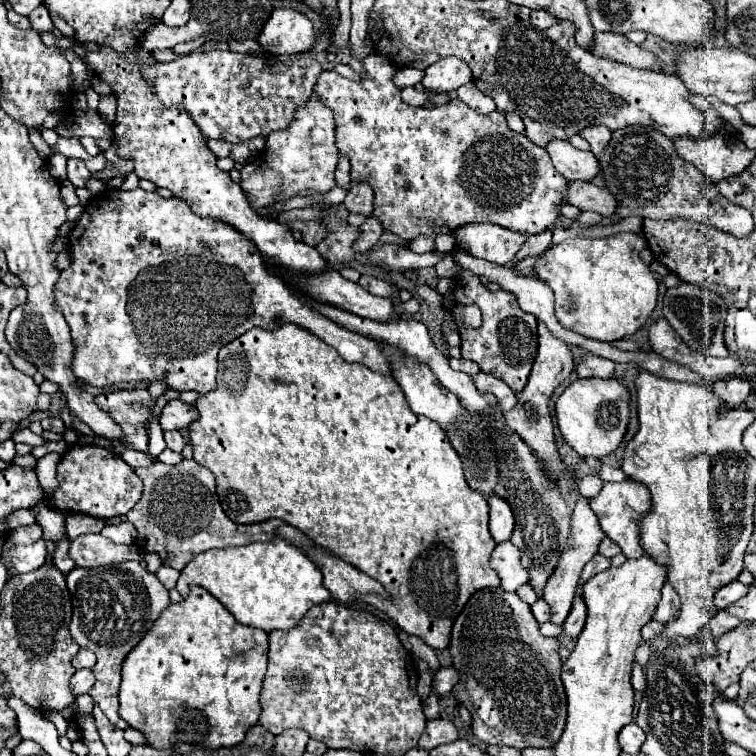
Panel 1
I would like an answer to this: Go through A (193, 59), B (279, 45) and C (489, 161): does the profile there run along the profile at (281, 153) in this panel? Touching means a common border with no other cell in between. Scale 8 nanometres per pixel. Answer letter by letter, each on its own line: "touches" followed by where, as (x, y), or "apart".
A: touches (292, 119)
B: apart
C: touches (333, 119)

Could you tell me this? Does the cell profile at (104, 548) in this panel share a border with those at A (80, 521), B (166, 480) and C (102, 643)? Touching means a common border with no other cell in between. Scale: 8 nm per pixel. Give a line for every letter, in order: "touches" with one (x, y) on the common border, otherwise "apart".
A: touches (83, 534)
B: touches (139, 548)
C: touches (108, 565)

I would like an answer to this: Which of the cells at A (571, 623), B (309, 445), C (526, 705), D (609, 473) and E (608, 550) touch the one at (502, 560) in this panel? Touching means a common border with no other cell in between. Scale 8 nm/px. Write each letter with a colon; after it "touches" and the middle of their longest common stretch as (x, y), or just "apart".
A: apart
B: touches (493, 568)
C: touches (507, 590)
D: apart
E: apart

